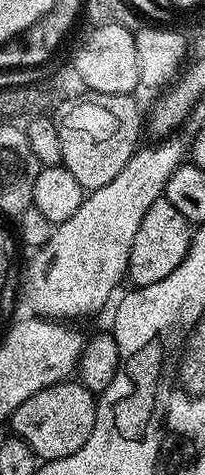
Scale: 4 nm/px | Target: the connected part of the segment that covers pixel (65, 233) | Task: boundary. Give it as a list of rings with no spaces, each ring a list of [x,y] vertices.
[[[172,133],[160,138],[156,147],[140,146],[129,165],[125,165],[125,169],[121,169],[121,173],[117,173],[117,177],[113,177],[109,185],[101,185],[101,189],[90,192],[77,213],[73,213],[69,221],[58,224],[44,247],[34,252],[35,260],[27,271],[27,295],[35,306],[36,316],[56,321],[79,321],[75,319],[97,314],[110,301],[111,294],[119,287],[119,282],[124,282],[129,253],[133,249],[133,237],[137,229],[141,229],[141,221],[145,213],[149,213],[149,205],[163,198],[163,190],[169,177],[173,177],[175,170],[185,162],[189,143],[181,136],[182,134]]]

